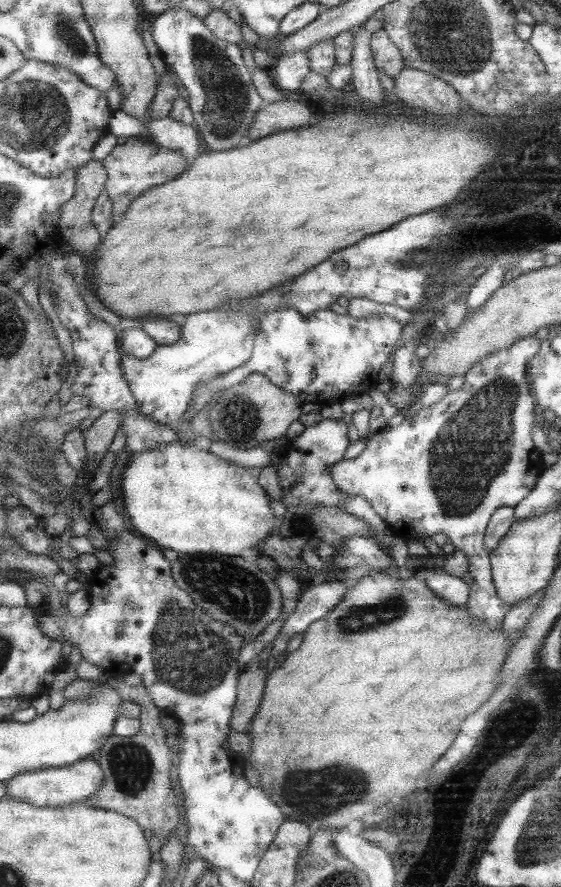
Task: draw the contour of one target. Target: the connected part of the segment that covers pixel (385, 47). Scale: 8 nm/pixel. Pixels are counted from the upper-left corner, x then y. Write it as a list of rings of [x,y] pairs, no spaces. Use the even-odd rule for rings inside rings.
[[[385,28],[375,32],[371,40],[379,69],[384,70],[392,79],[395,79],[402,70],[407,68],[403,51],[391,39],[391,35]]]

